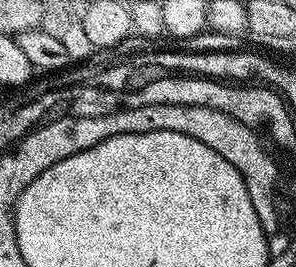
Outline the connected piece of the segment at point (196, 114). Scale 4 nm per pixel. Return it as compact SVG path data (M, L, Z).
M160 101L160 103L149 103L147 105L141 105L139 107L131 107L129 109L125 109L125 107L115 110L111 114L107 114L101 117L85 117L79 115L76 120L63 120L62 122L56 122L43 128L43 130L36 131L33 136L26 138L26 143L79 143L79 147L75 147L75 153L84 152L85 149L91 149L93 145L100 144L101 141L108 140L109 137L115 136L123 136L123 135L136 135L137 133L153 133L153 132L177 132L184 133L185 136L193 137L194 140L201 141L203 145L207 145L209 149L213 149L215 153L220 153L221 157L225 158L225 161L229 161L231 165L239 173L241 173L242 179L245 181L246 192L249 193L249 199L253 204L253 209L257 212L257 219L261 222L261 225L265 229L272 229L271 227L275 227L279 223L279 215L277 213L277 207L275 205L275 195L277 193L277 185L279 183L279 169L272 157L272 155L265 149L262 141L259 139L258 135L260 135L254 128L251 128L245 125L243 122L237 121L235 118L229 117L228 114L221 113L220 110L209 109L205 106L177 106L175 103L169 103L166 101Z

